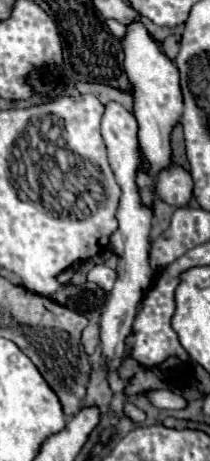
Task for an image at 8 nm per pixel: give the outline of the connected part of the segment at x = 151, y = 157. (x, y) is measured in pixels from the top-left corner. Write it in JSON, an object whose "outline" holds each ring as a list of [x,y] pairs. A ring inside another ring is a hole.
{"outline":[[[133,22],[127,26],[125,36],[125,72],[129,76],[129,82],[133,84],[133,102],[135,102],[135,118],[139,122],[139,140],[141,140],[141,152],[143,160],[149,164],[149,174],[139,174],[137,184],[143,196],[145,204],[153,204],[153,178],[155,174],[165,168],[171,160],[171,148],[169,148],[169,136],[173,124],[177,124],[177,118],[183,112],[183,94],[179,84],[179,70],[177,66],[163,54],[157,42],[149,38],[149,32],[143,24]]]}

